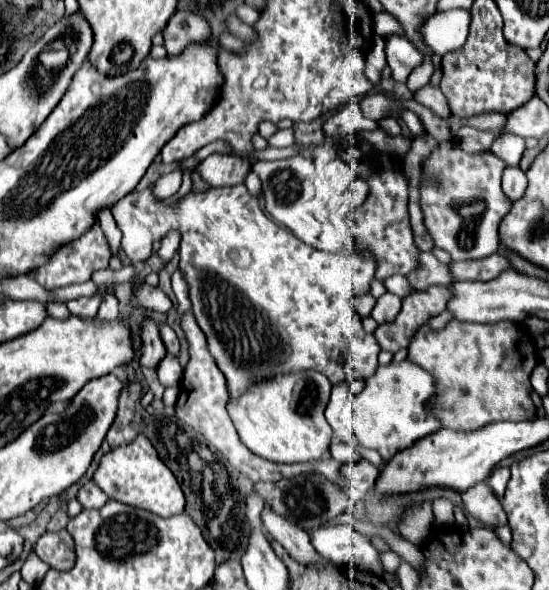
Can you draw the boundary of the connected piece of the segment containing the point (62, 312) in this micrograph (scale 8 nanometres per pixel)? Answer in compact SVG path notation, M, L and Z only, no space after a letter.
M46 303L46 313L48 317L54 317L54 319L66 319L70 315L66 303Z

